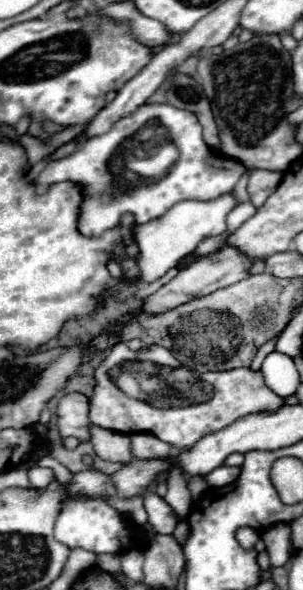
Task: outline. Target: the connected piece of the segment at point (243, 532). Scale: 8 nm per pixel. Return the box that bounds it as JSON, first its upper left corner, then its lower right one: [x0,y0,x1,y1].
[237,527,259,549]

